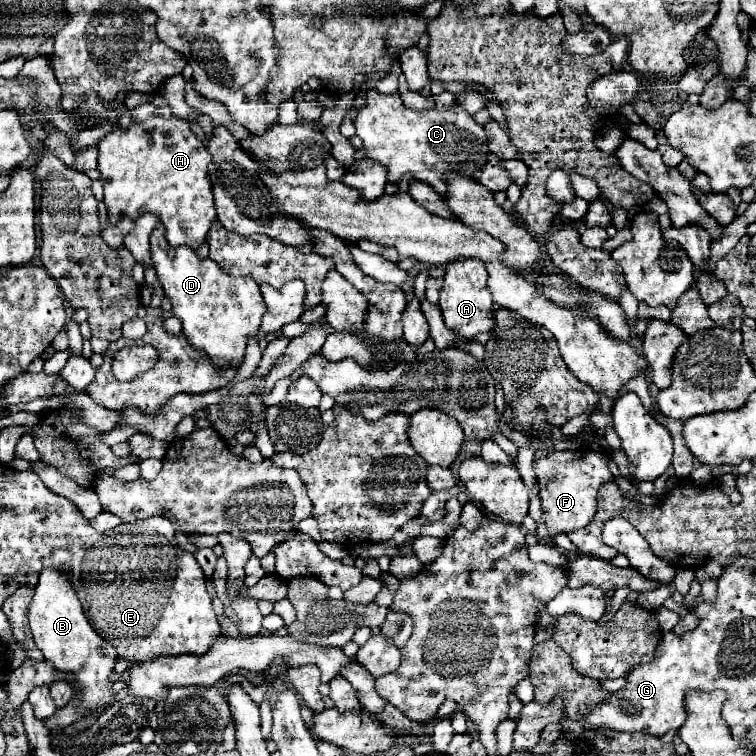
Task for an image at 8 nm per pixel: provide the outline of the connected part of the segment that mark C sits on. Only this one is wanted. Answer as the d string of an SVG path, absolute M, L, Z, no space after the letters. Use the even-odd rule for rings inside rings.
M378 90L366 92L366 106L358 112L356 134L364 142L366 156L384 164L390 170L390 182L398 182L402 174L412 174L416 180L426 182L438 194L446 192L442 182L444 172L460 172L474 176L488 158L488 138L484 128L456 104L452 110L424 110L416 112L406 108L398 94L380 94Z

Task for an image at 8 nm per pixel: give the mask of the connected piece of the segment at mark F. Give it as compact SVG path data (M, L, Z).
M588 450L588 454L582 452L552 452L550 456L536 460L534 462L534 470L536 470L536 478L538 478L538 486L540 486L540 500L542 500L542 522L548 528L550 538L556 538L558 534L570 534L574 530L582 530L596 514L596 494L600 484L604 482L612 482L614 476L608 470L608 460L598 454Z

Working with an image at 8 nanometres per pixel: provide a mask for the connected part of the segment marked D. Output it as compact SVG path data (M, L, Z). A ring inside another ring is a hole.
M160 224L150 238L152 262L162 282L164 294L172 302L172 314L182 322L182 334L200 352L208 354L216 368L236 368L244 360L248 338L258 336L264 300L258 284L252 278L234 278L212 260L200 260L188 246L170 248L164 238L164 226Z

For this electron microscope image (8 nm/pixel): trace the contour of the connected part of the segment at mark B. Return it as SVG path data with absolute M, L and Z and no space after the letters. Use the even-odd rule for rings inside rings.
M42 570L34 590L36 592L32 598L28 618L36 646L42 650L44 658L52 662L52 666L56 666L56 670L72 674L72 680L80 686L82 694L82 700L78 704L80 712L88 714L96 712L102 706L108 706L114 700L110 676L114 674L116 662L120 660L118 652L90 626L66 574L56 570Z

